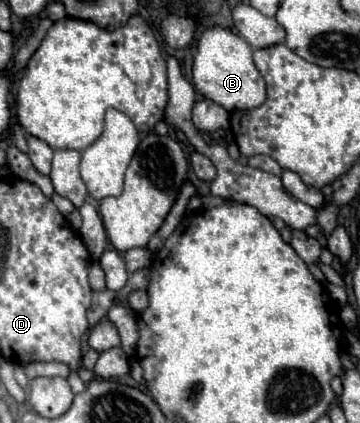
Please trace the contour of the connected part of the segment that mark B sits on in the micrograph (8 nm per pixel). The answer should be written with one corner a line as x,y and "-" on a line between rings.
214,25
214,27
206,27
196,43
196,55
193,56
192,63
192,84
195,90
201,93
206,99
222,105
226,111
234,111
234,109
254,109
260,107
266,101
266,85
264,79
260,77
254,61
252,61
252,49
250,45
236,33

